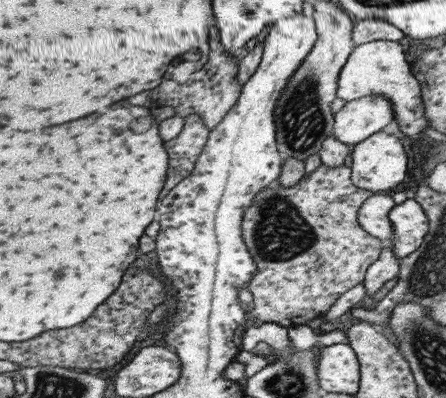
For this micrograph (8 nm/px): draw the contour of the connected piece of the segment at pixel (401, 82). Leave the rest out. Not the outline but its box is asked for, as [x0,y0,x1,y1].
[336,40,430,155]

